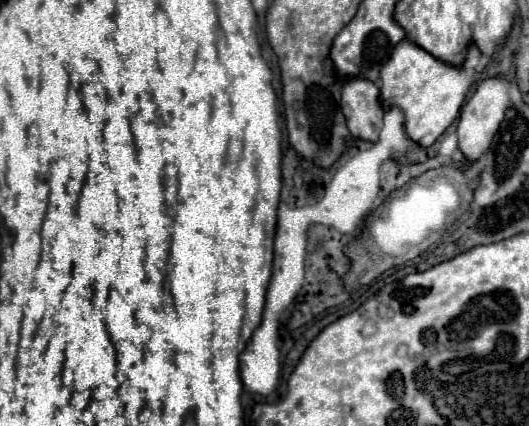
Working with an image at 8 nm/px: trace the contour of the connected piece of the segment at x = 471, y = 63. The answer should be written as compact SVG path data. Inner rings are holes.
M402 40L402 44L394 48L390 60L382 66L380 102L384 108L400 108L404 114L404 126L410 140L418 142L422 148L430 148L436 142L436 138L458 116L480 60L482 54L476 50L476 46L470 46L466 62L462 64L462 68L456 68L432 58L428 52L416 48L412 42Z

